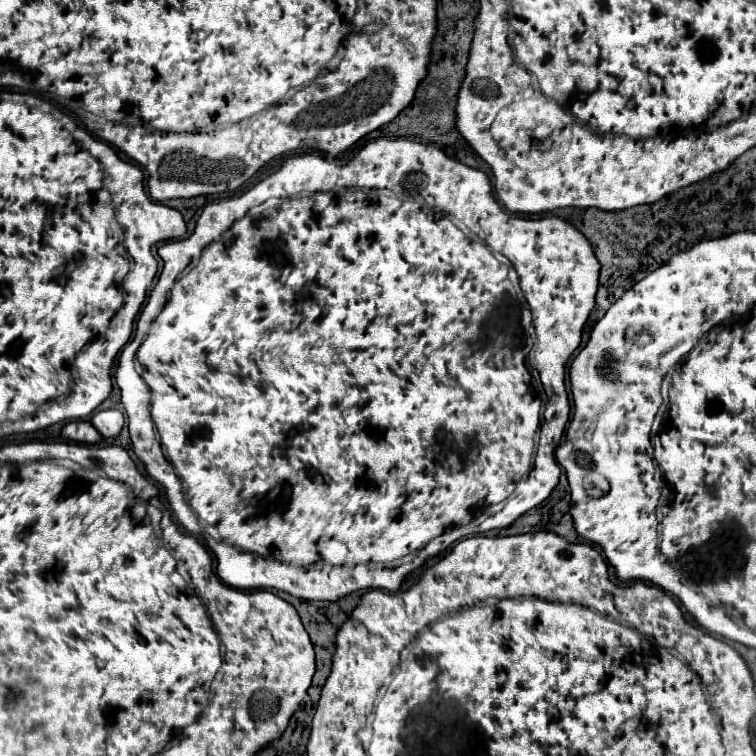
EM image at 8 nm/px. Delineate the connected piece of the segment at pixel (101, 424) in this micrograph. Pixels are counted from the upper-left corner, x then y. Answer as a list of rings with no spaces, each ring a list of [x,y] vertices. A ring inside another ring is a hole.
[[[108,409],[108,411],[98,411],[92,417],[92,425],[98,429],[98,433],[104,439],[112,439],[118,437],[124,425],[124,415],[118,409]]]

